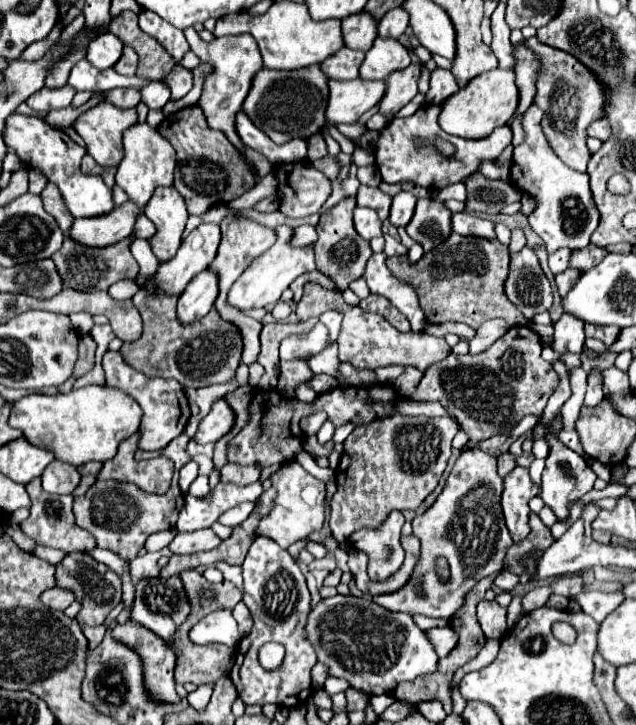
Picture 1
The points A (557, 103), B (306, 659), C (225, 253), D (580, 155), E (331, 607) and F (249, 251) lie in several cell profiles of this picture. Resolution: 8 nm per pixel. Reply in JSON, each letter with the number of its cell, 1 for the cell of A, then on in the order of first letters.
{"A":1,"B":2,"C":3,"D":1,"E":4,"F":3}

